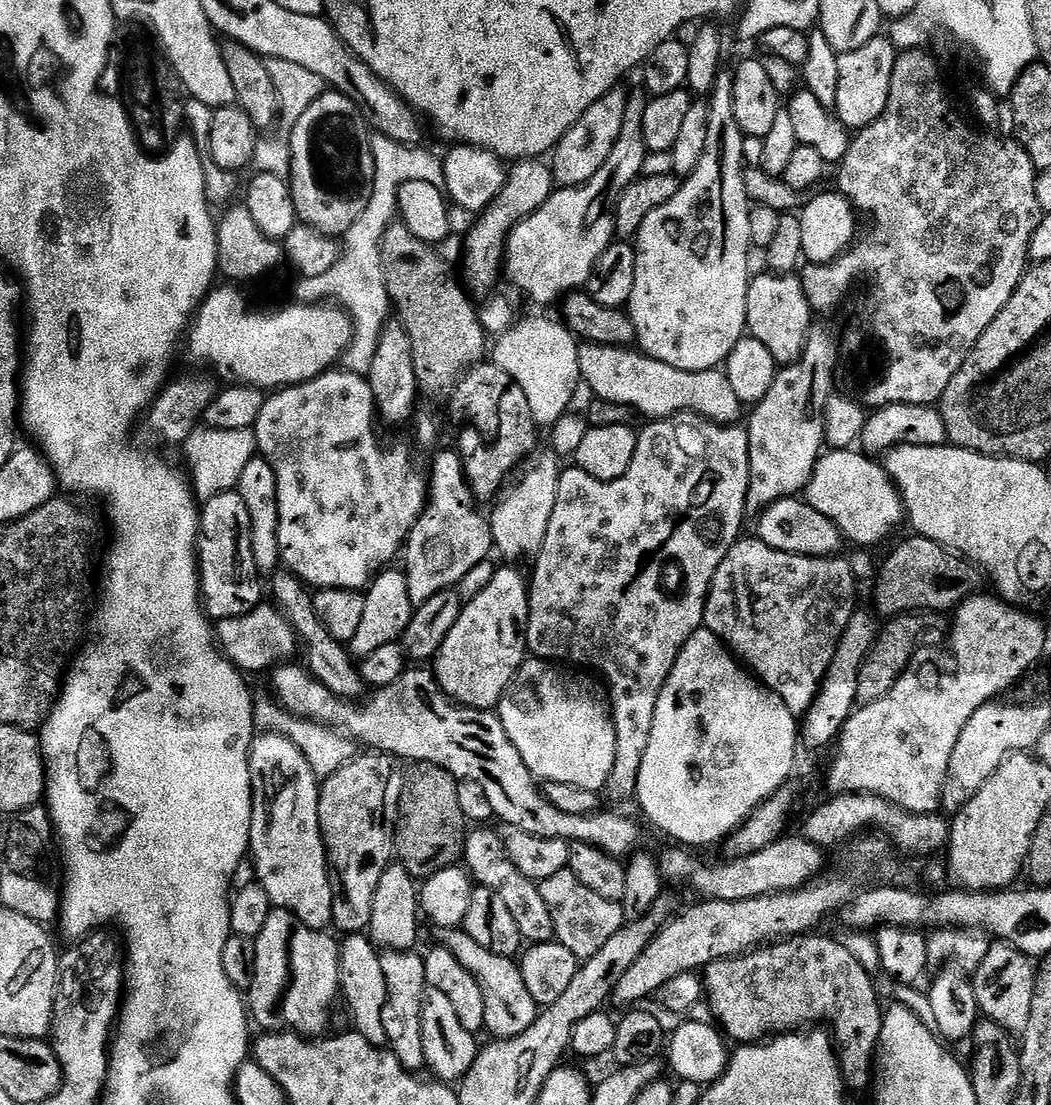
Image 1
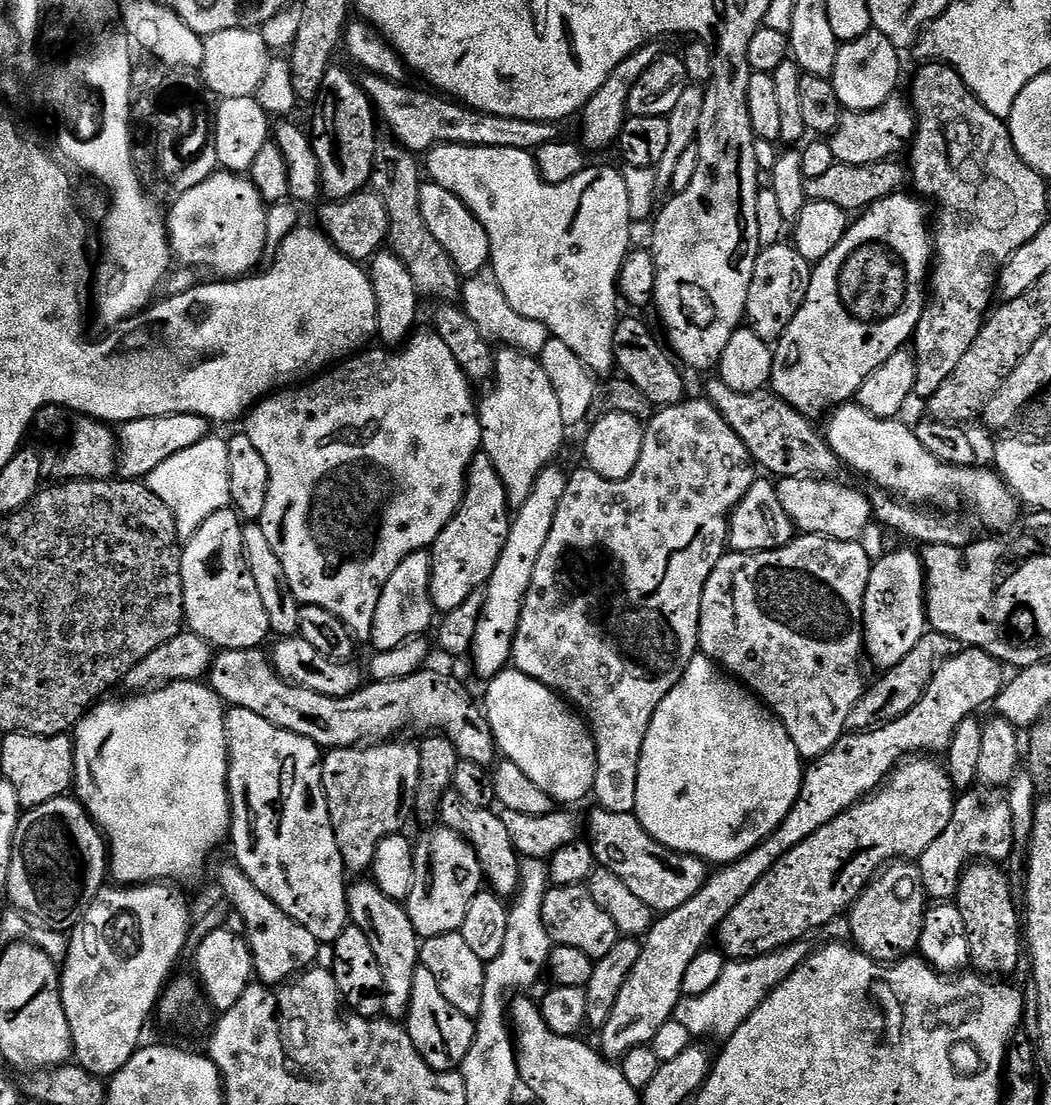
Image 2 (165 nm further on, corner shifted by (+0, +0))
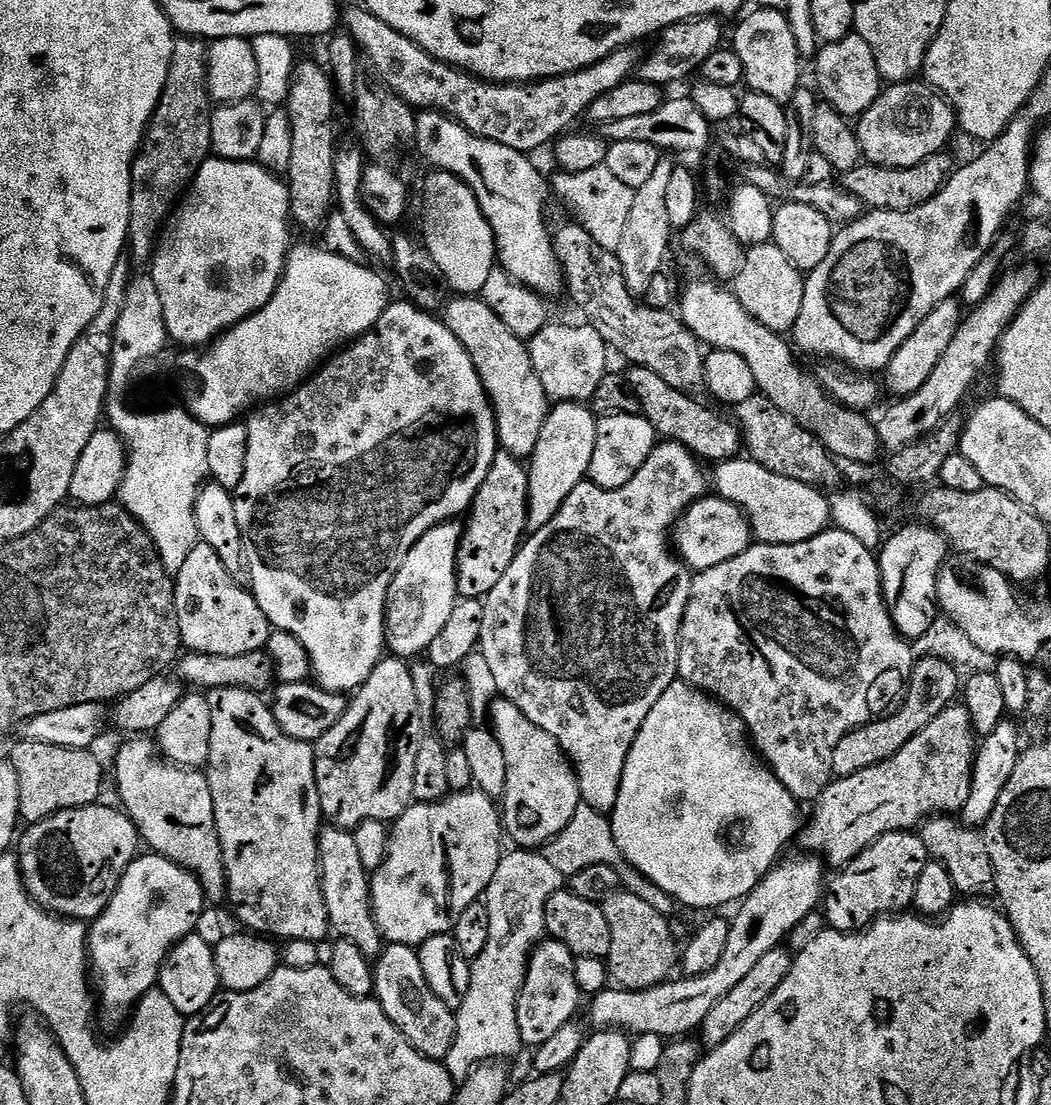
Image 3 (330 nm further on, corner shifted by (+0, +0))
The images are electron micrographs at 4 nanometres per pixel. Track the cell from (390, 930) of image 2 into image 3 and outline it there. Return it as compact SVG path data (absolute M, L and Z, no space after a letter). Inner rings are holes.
M321 827L318 854L320 855L322 894L326 898L331 931L340 932L336 933L339 939L354 942L354 946L358 946L358 950L362 950L362 954L366 954L369 958L379 956L386 947L386 941L380 935L376 915L372 913L370 872L362 866L361 855L358 854L353 833L347 828Z

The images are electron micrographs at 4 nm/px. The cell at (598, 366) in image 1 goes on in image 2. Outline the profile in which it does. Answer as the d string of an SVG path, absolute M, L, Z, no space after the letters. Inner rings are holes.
M437 144L434 148L429 148L426 153L426 176L431 183L442 186L450 190L467 206L478 218L478 222L486 230L488 235L488 250L490 253L490 267L498 278L498 286L502 286L502 294L506 294L506 302L522 314L522 318L534 318L546 326L549 333L555 339L566 342L578 358L588 367L589 372L601 374L600 372L613 371L614 368L614 336L611 331L604 332L604 300L617 299L618 281L620 279L620 267L627 258L630 251L628 245L628 224L630 225L630 199L626 190L626 182L623 181L621 171L616 168L592 168L585 167L582 174L570 178L570 182L561 184L545 184L540 173L536 171L536 157L533 153L522 150L510 150L509 148L468 148L464 144Z

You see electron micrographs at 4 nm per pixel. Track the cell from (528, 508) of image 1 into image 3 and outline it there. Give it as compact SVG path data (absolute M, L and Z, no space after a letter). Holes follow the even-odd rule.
M453 295L442 309L442 319L447 328L466 346L470 358L474 362L474 370L478 370L478 378L482 382L489 400L492 402L492 412L496 415L496 438L499 447L517 458L530 458L538 446L538 438L542 434L542 426L550 411L550 401L534 366L530 362L528 345L518 337L486 306L486 302L476 296Z

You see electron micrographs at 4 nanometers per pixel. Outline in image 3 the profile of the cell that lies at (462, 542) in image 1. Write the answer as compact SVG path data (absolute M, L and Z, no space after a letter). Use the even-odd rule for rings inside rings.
M503 450L497 451L494 462L490 466L490 474L486 474L486 482L482 482L478 494L472 500L471 509L466 516L467 520L468 528L466 524L460 537L460 549L456 559L456 590L465 600L479 600L488 596L490 590L498 586L502 574L510 570L510 562L514 562L528 532L528 470L517 457Z

